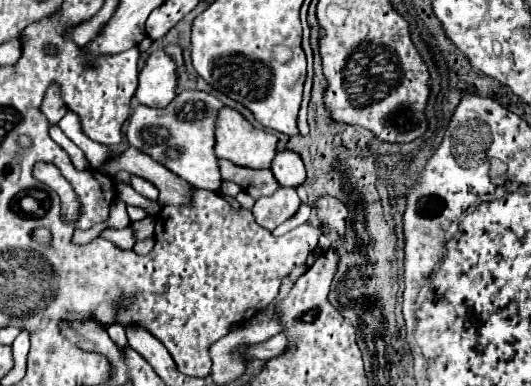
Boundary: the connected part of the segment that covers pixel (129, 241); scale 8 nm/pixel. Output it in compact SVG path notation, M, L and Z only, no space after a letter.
M128 226L124 230L104 230L102 236L106 240L112 240L114 244L118 244L124 250L128 250L128 248L132 248L136 244L136 236L134 236L134 228L132 226Z

